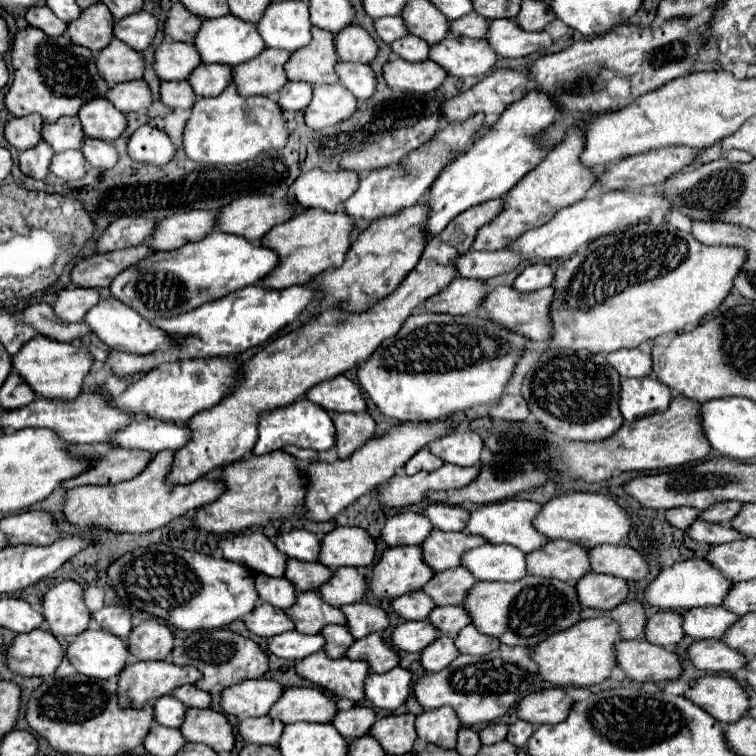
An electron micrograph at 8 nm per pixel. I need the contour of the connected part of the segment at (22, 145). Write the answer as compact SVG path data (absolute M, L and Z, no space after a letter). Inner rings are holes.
M35 114L23 118L9 118L9 122L5 124L5 138L17 150L27 150L39 144L41 128L43 128L41 116Z

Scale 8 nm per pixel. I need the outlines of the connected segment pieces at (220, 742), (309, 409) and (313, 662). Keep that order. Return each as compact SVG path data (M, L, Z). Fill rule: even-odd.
M187 708L185 722L181 724L181 734L187 742L201 742L213 748L215 752L229 752L235 744L233 730L225 714L215 710Z
M301 398L293 402L289 408L277 408L275 412L265 412L259 416L259 440L253 448L253 454L269 454L273 450L279 450L285 444L295 444L299 448L311 448L311 450L331 450L335 444L335 432L333 432L333 418L331 414L321 408L319 404L313 404L307 398Z
M319 650L299 660L295 664L295 672L333 698L359 702L363 700L363 680L369 672L369 666L367 662L349 658L331 660L323 650Z

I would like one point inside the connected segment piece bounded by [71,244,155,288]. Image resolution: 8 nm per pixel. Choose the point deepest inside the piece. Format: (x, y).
(98, 271)

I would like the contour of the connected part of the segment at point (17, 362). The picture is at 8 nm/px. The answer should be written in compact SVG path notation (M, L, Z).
M35 336L21 348L21 352L17 356L13 356L13 370L19 372L19 376L23 376L23 380L37 394L41 394L45 398L73 400L81 394L83 380L89 374L93 362L95 362L93 354L81 344L49 340L47 336Z

